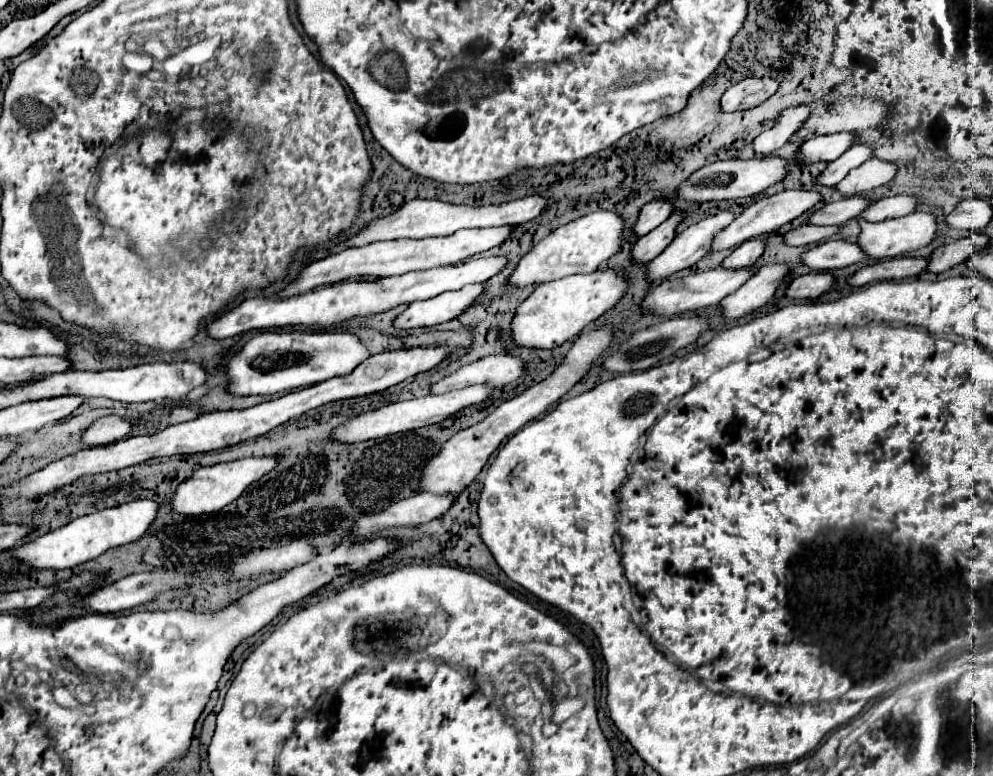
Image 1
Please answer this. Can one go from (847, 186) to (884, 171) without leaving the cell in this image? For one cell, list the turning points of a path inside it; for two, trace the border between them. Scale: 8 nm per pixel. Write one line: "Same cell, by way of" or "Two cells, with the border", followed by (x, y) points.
Same cell, by way of (852, 183)

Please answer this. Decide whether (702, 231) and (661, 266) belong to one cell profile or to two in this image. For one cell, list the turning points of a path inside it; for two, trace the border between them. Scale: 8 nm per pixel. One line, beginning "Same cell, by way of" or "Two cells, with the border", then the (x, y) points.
Same cell, by way of (685, 255)

